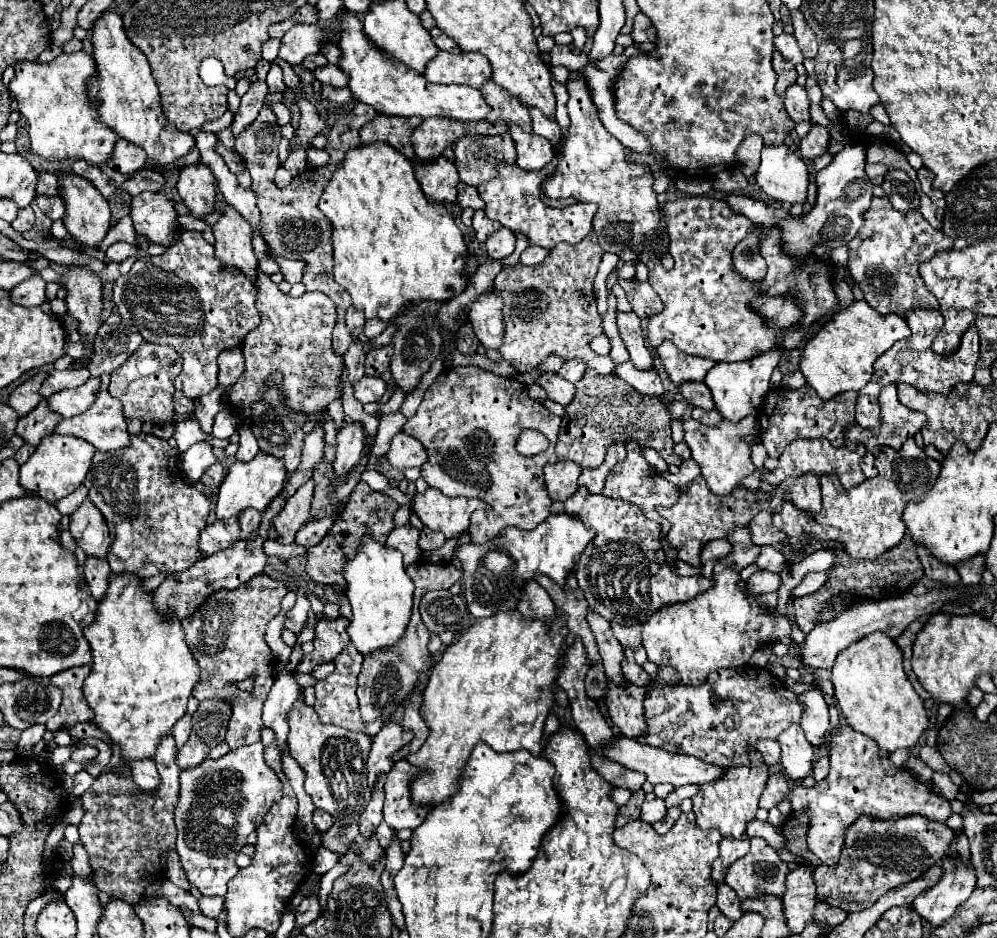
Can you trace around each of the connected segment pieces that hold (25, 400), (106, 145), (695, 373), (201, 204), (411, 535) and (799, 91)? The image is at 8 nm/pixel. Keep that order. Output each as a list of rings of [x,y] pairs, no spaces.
[[[36,373],[32,379],[24,381],[20,387],[16,387],[8,399],[8,405],[22,417],[30,413],[44,397],[40,397],[42,381],[46,379],[46,373]]]
[[[78,51],[78,53],[72,53],[72,55],[60,55],[52,63],[46,63],[46,65],[30,63],[30,61],[16,63],[14,69],[16,69],[16,77],[12,79],[8,89],[12,91],[14,99],[18,101],[18,111],[28,119],[28,127],[30,127],[28,135],[30,135],[32,153],[36,153],[44,159],[52,159],[52,161],[84,159],[92,165],[106,163],[118,135],[112,129],[94,121],[96,111],[86,99],[86,81],[96,79],[96,61],[92,61],[92,55],[88,55],[84,51]]]
[[[664,341],[658,347],[658,355],[664,363],[664,369],[670,377],[670,381],[678,387],[686,381],[704,381],[706,373],[714,367],[714,361],[710,359],[700,359],[700,357],[690,357],[678,351],[670,341]]]
[[[188,165],[182,167],[178,179],[180,201],[188,207],[188,215],[196,219],[204,219],[214,211],[214,175],[204,165]]]
[[[404,525],[404,527],[394,527],[394,531],[388,535],[388,549],[398,549],[404,555],[404,565],[412,565],[416,563],[416,559],[420,559],[420,549],[418,549],[418,537],[420,531],[412,525]]]
[[[794,83],[792,87],[788,87],[784,105],[786,105],[788,115],[790,115],[796,123],[800,123],[800,121],[810,121],[810,101],[808,101],[808,95],[806,95],[804,87],[800,87],[800,85],[796,85],[796,83]]]

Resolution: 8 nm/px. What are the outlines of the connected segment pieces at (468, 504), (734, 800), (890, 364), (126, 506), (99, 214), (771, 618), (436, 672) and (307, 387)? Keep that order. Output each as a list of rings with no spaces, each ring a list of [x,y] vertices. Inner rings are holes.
[[[428,487],[428,491],[422,495],[418,493],[412,503],[412,509],[424,527],[444,533],[446,539],[464,533],[468,529],[470,515],[480,508],[487,509],[486,503],[480,499],[450,499],[432,487]]]
[[[750,749],[750,765],[748,767],[732,767],[724,773],[722,779],[700,785],[700,791],[692,797],[696,823],[700,829],[718,829],[722,837],[736,837],[740,839],[748,827],[748,821],[754,821],[758,811],[758,799],[764,791],[764,785],[768,783],[768,767],[760,761],[762,757]]]
[[[910,309],[906,313],[906,321],[908,321],[908,327],[912,329],[912,335],[906,341],[896,343],[888,353],[884,353],[876,361],[874,375],[872,375],[870,383],[864,389],[860,389],[860,393],[858,393],[856,421],[864,429],[872,429],[872,427],[878,427],[880,425],[880,403],[878,403],[878,395],[880,395],[880,389],[884,389],[886,385],[892,385],[892,383],[894,385],[908,383],[908,385],[916,387],[918,391],[924,391],[924,393],[940,393],[940,395],[946,395],[958,383],[970,383],[974,379],[976,361],[980,359],[980,351],[978,351],[978,331],[976,331],[974,325],[964,333],[960,349],[956,353],[944,357],[944,355],[936,355],[930,349],[930,343],[934,341],[934,335],[938,335],[940,327],[944,325],[940,311]]]
[[[132,435],[128,447],[102,453],[94,453],[92,469],[84,479],[88,489],[88,497],[92,505],[100,509],[104,515],[110,533],[114,537],[108,549],[108,563],[112,573],[132,573],[140,579],[150,579],[160,573],[174,573],[188,569],[198,559],[198,533],[206,527],[206,519],[210,513],[210,499],[198,491],[194,485],[186,485],[180,471],[178,449],[170,447],[168,441],[156,435]]]
[[[60,175],[60,191],[66,203],[66,215],[64,215],[64,225],[68,233],[80,241],[82,245],[90,249],[98,249],[100,241],[106,237],[110,229],[110,207],[104,199],[104,195],[86,179],[74,177],[74,175]]]
[[[748,527],[732,529],[728,535],[734,551],[714,567],[714,587],[698,595],[688,603],[666,605],[656,611],[642,625],[642,645],[648,653],[648,661],[660,665],[672,665],[680,675],[682,685],[704,685],[708,675],[716,669],[740,667],[758,651],[766,641],[782,639],[790,635],[790,621],[784,615],[762,609],[754,599],[748,599],[744,591],[738,589],[740,569],[750,565],[760,547],[752,543]]]
[[[500,611],[494,617],[478,619],[454,645],[446,647],[440,661],[430,671],[420,709],[426,725],[430,727],[430,735],[416,753],[406,755],[406,761],[418,769],[410,779],[414,805],[426,805],[432,809],[458,793],[466,763],[472,755],[472,749],[480,741],[502,753],[528,749],[532,755],[542,755],[540,741],[546,715],[554,703],[552,687],[558,675],[558,661],[564,655],[562,647],[566,633],[566,623],[560,615],[552,621],[552,625],[546,625],[544,621],[524,621],[518,611]]]
[[[258,271],[258,301],[256,307],[260,311],[260,325],[248,333],[248,337],[242,343],[242,353],[246,361],[244,375],[228,389],[228,405],[236,413],[242,413],[248,421],[252,419],[252,403],[262,401],[266,391],[276,385],[284,391],[284,403],[286,405],[320,405],[320,399],[336,399],[338,397],[338,375],[342,373],[342,359],[334,355],[330,341],[332,341],[332,329],[336,323],[336,305],[332,305],[330,297],[324,293],[304,293],[298,299],[292,299],[290,295],[284,295],[268,275]],[[272,373],[282,373],[282,383],[270,383]]]

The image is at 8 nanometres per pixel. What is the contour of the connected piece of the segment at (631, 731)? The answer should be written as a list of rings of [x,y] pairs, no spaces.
[[[608,681],[608,687],[610,691],[606,695],[606,703],[612,723],[620,729],[622,737],[638,741],[640,737],[644,737],[646,729],[644,705],[642,705],[646,691],[632,683],[628,685],[628,689],[622,689]]]

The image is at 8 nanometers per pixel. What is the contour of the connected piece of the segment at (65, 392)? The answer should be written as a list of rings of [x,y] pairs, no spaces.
[[[90,377],[84,385],[80,385],[76,389],[62,389],[62,391],[54,393],[52,397],[48,397],[48,407],[54,413],[62,415],[64,419],[68,419],[72,415],[80,415],[96,399],[98,387],[100,387],[100,379]]]

